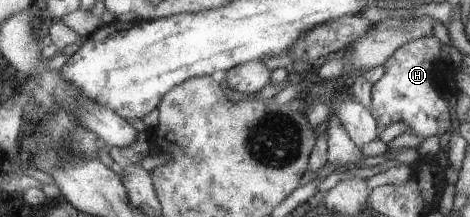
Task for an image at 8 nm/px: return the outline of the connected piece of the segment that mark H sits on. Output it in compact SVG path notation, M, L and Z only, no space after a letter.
M431 36L421 38L400 47L384 65L385 75L372 85L371 111L381 128L397 121L407 125L406 133L427 139L433 135L445 135L451 131L451 105L445 92L447 78L452 74L451 63L442 56L445 42Z

